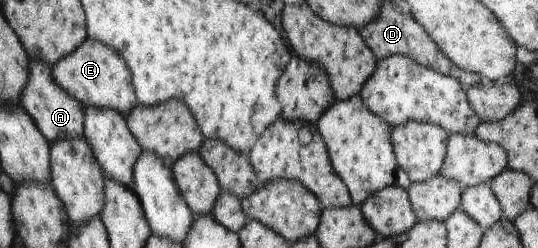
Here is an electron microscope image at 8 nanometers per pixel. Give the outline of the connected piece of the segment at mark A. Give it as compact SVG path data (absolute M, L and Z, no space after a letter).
M44 60L30 62L30 80L26 84L26 90L22 92L20 106L33 118L34 124L41 130L42 136L50 143L66 138L84 138L82 122L85 122L84 108L73 96L64 92L53 77L53 66L46 64Z

